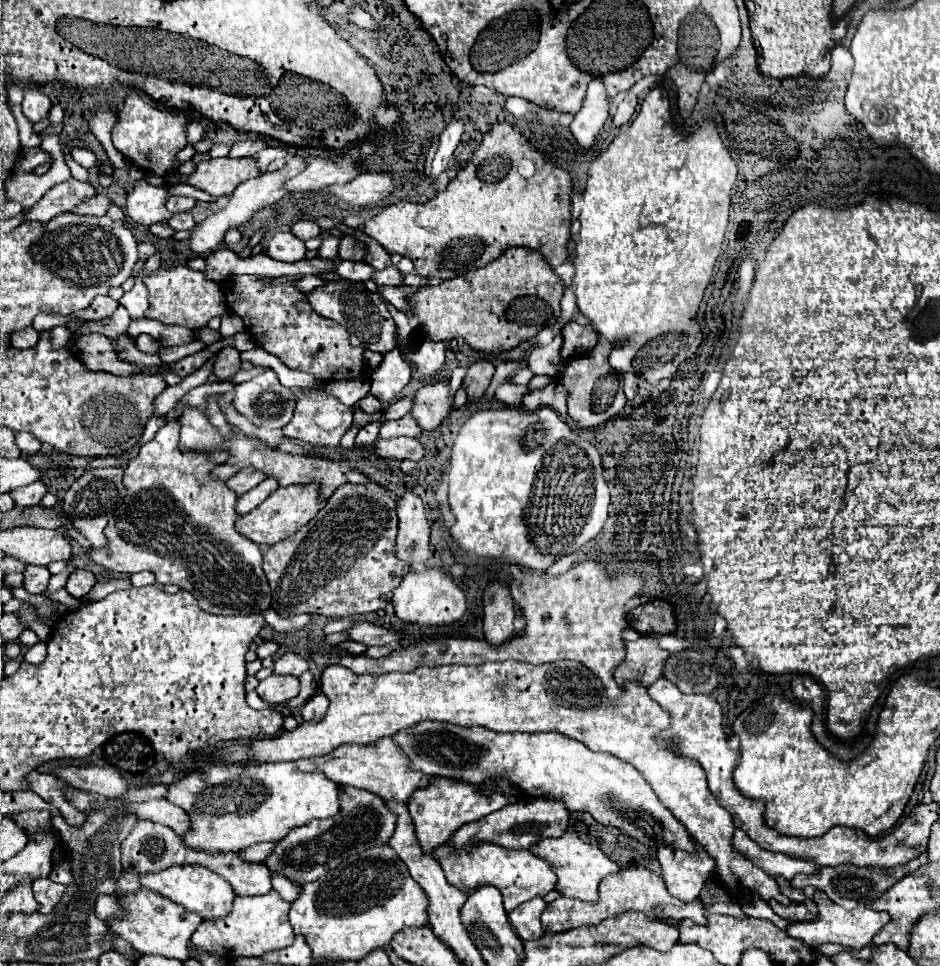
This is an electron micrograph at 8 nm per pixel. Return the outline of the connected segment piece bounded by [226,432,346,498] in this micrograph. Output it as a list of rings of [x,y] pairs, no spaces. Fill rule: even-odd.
[[[234,432],[232,440],[226,444],[232,452],[228,464],[234,464],[238,468],[246,468],[246,466],[254,466],[262,472],[266,472],[266,476],[272,476],[280,482],[280,486],[286,484],[310,484],[310,482],[318,482],[322,486],[322,496],[330,498],[334,494],[334,490],[342,484],[346,484],[346,476],[342,472],[342,468],[338,466],[338,462],[332,460],[322,460],[322,458],[312,458],[312,456],[296,456],[296,454],[288,454],[276,448],[270,448],[268,444],[264,444],[258,438],[248,438],[242,436],[240,432]]]

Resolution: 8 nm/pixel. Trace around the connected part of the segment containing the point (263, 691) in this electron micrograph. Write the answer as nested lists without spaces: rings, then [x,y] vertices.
[[[268,676],[256,688],[258,696],[268,704],[284,704],[298,696],[300,682],[296,676]]]

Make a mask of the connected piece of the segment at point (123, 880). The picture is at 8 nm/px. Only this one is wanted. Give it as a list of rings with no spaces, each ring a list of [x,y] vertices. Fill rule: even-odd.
[[[124,872],[118,880],[118,894],[130,894],[130,892],[136,892],[140,888],[140,882],[138,882],[138,874],[136,872]]]

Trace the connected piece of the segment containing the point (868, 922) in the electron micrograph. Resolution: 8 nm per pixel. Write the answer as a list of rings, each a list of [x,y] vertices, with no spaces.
[[[822,890],[814,892],[814,902],[818,906],[818,918],[812,922],[788,922],[788,936],[796,938],[796,940],[804,940],[810,948],[816,948],[820,944],[828,944],[828,942],[838,942],[846,948],[854,948],[860,950],[864,946],[872,944],[874,934],[884,928],[890,922],[890,916],[886,912],[876,912],[872,908],[854,908],[854,910],[846,910],[838,904],[834,904]]]

